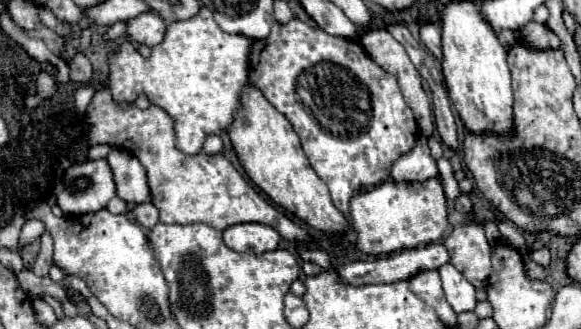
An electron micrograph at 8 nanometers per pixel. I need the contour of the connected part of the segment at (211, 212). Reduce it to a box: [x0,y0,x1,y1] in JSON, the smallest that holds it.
[87,87,311,241]

